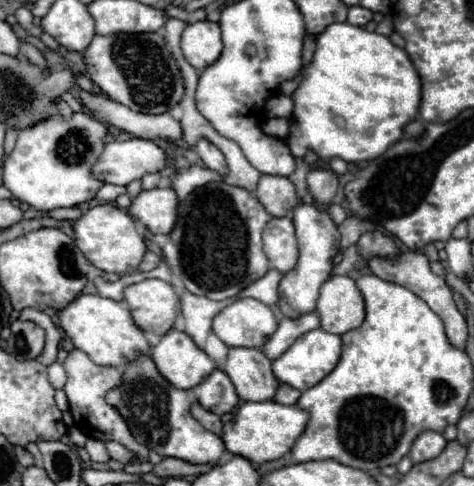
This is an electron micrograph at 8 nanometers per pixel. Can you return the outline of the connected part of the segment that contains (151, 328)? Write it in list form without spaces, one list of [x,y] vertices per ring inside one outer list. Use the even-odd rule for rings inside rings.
[[[143,280],[125,288],[125,300],[131,308],[135,324],[143,332],[167,334],[179,314],[179,294],[169,282]]]

